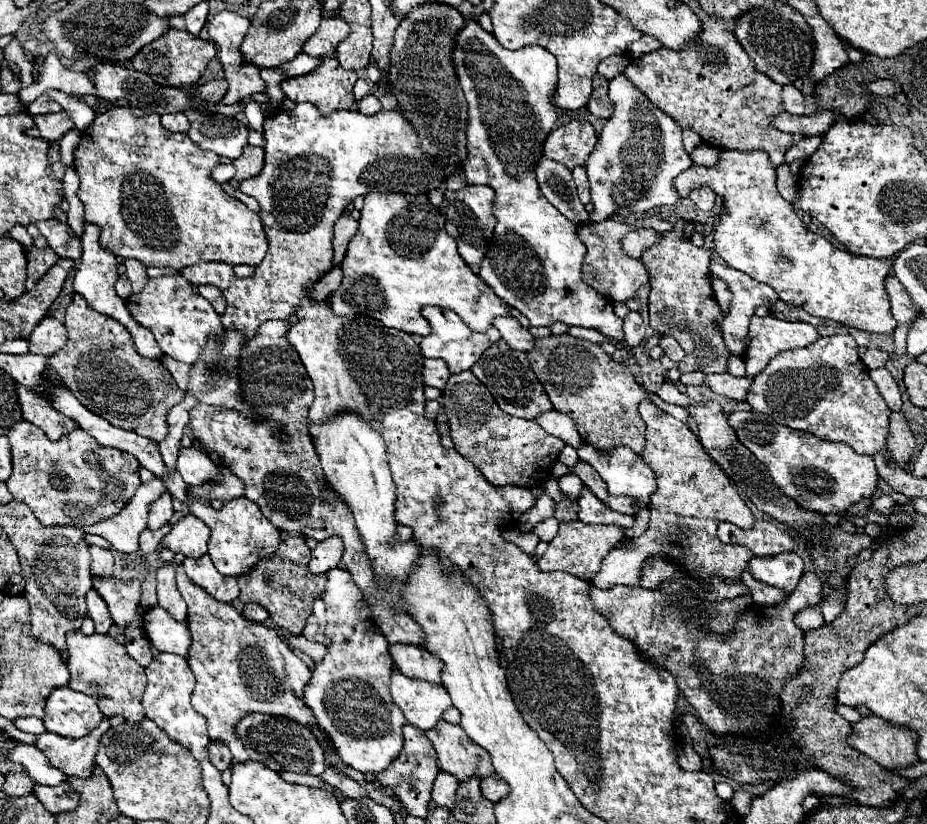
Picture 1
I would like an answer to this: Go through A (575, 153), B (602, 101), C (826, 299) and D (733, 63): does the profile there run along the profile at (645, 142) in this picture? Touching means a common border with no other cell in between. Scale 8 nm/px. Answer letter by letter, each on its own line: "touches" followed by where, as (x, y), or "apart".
A: touches (593, 150)
B: touches (610, 100)
C: touches (675, 179)
D: touches (652, 102)

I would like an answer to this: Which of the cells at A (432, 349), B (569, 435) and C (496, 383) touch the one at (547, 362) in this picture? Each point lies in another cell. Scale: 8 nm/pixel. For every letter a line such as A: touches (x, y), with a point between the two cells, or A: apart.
A: apart
B: touches (573, 422)
C: touches (539, 381)

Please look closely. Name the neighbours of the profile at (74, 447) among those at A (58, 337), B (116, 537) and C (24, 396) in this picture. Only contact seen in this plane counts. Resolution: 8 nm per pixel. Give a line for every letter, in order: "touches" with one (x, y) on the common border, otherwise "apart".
A: apart
B: touches (118, 512)
C: touches (45, 432)

